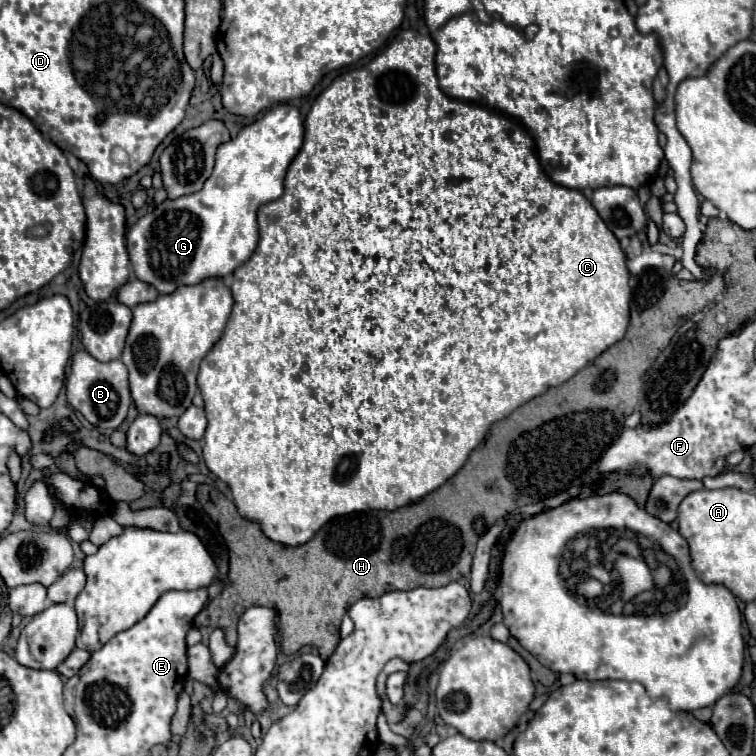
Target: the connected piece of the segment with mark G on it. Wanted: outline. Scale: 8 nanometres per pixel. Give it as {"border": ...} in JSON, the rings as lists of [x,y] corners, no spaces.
{"border":[[[281,103],[271,107],[255,123],[243,127],[235,139],[219,145],[213,175],[207,179],[201,191],[179,197],[175,201],[165,199],[161,207],[143,215],[129,229],[127,251],[129,251],[135,275],[145,283],[155,285],[159,293],[171,293],[179,287],[179,283],[193,285],[209,277],[231,275],[235,267],[239,267],[253,255],[259,239],[257,209],[259,205],[275,201],[283,195],[283,179],[285,179],[287,167],[291,165],[291,161],[295,159],[295,155],[303,145],[303,135],[305,135],[305,127],[303,127],[303,117],[299,109],[293,105]]]}

